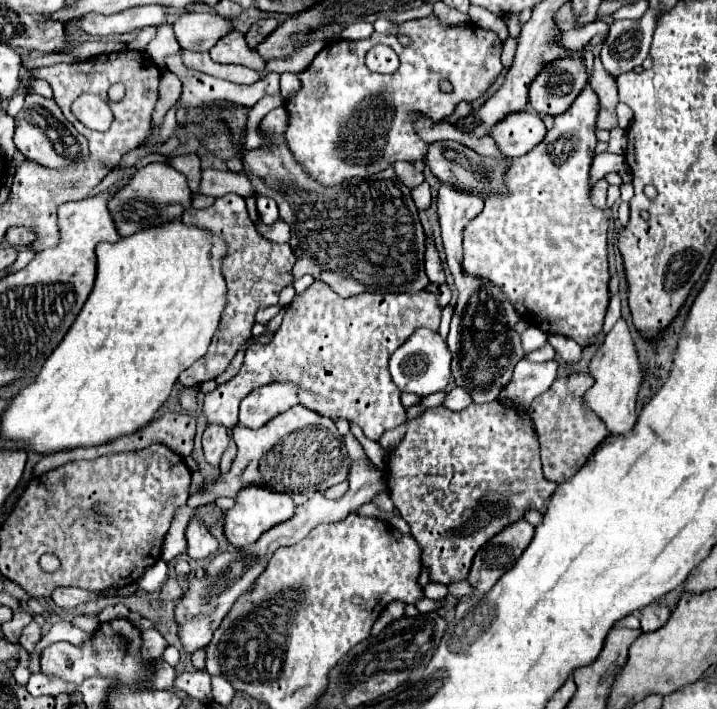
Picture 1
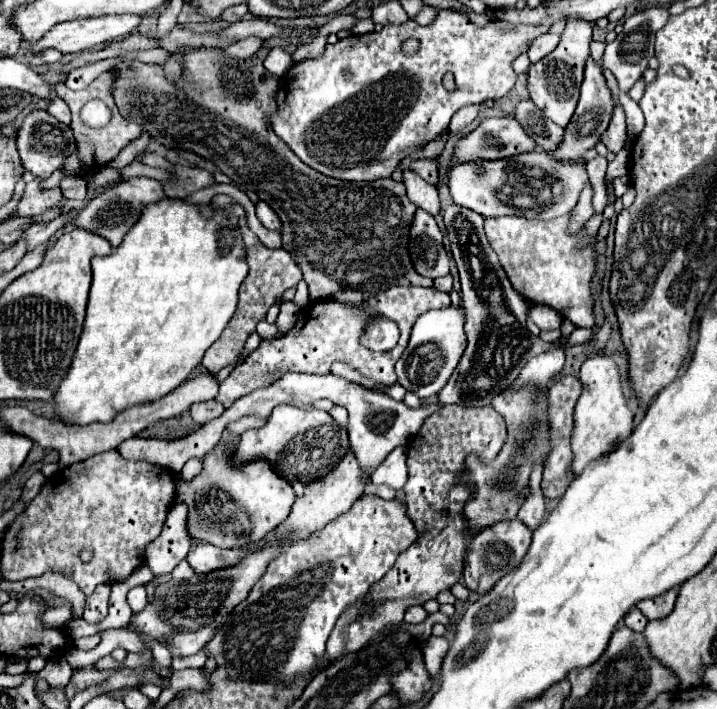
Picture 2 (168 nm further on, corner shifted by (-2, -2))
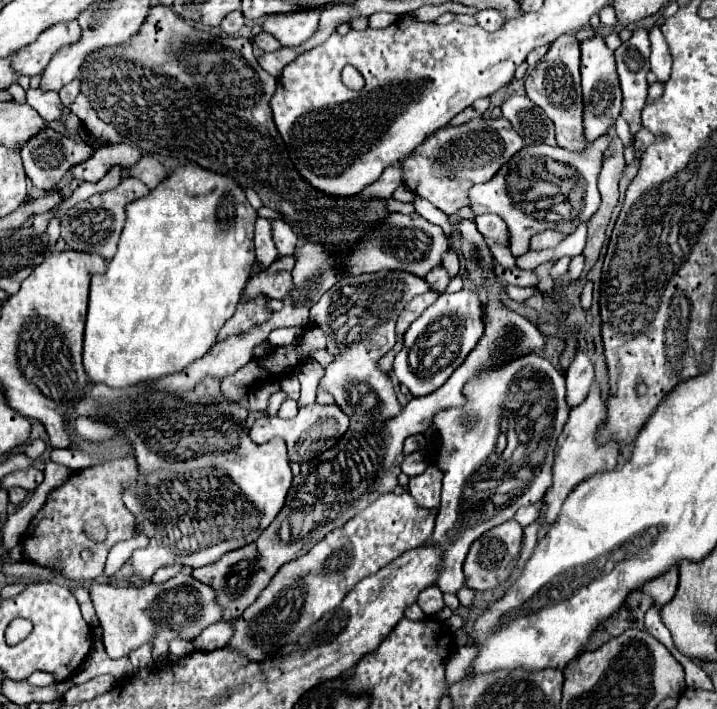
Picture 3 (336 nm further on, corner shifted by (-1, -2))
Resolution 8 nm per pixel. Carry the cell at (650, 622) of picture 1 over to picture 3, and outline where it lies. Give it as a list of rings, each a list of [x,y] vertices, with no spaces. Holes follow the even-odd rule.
[[[671,568],[671,572],[667,572],[667,576],[661,576],[659,580],[651,580],[651,584],[645,584],[641,588],[641,592],[647,592],[653,598],[653,606],[663,608],[675,596],[677,578],[679,578],[679,570]]]

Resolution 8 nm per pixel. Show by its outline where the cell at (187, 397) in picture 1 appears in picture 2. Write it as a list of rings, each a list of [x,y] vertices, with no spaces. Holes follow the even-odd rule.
[[[208,400],[208,402],[198,402],[190,408],[190,414],[195,422],[210,422],[214,418],[218,418],[220,414],[224,412],[224,406],[214,400]]]

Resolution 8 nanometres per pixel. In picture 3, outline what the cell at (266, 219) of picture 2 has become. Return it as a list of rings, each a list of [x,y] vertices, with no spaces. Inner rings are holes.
[[[273,218],[273,220],[269,220],[269,222],[271,222],[273,242],[275,242],[277,250],[279,250],[279,256],[287,256],[287,254],[295,252],[299,238],[297,238],[297,234],[293,232],[293,228],[291,228],[289,224],[285,224],[283,220],[279,220],[279,218]]]

